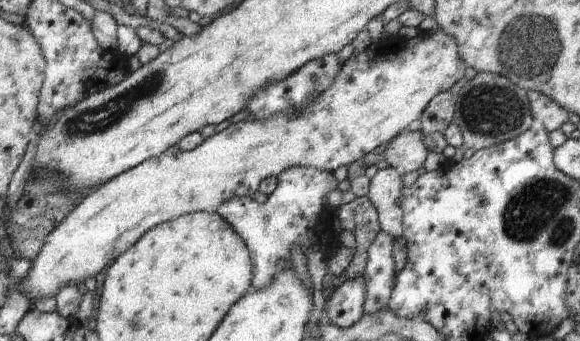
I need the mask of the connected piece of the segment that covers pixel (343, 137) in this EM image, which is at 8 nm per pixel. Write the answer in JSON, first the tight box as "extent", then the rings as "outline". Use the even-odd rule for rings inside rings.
{"extent":[20,28,468,302],"outline":[[[438,28],[432,33],[419,32],[416,38],[397,38],[390,39],[388,41],[382,39],[380,42],[372,43],[364,52],[359,54],[352,54],[348,60],[346,60],[340,70],[338,76],[334,80],[334,83],[326,91],[308,106],[306,111],[297,113],[294,115],[279,115],[266,121],[250,121],[245,120],[228,126],[226,130],[218,132],[218,134],[204,140],[204,143],[192,151],[179,151],[179,152],[164,152],[161,156],[146,160],[139,166],[108,180],[105,184],[92,190],[90,194],[87,194],[78,202],[77,206],[72,210],[72,213],[59,223],[55,227],[55,230],[46,238],[45,246],[39,251],[38,257],[32,261],[32,268],[30,268],[29,274],[20,280],[22,286],[22,294],[24,294],[30,302],[34,302],[39,297],[52,297],[55,296],[65,285],[77,285],[80,281],[84,282],[89,276],[95,276],[109,266],[120,254],[123,254],[134,246],[136,242],[141,238],[142,235],[146,234],[152,228],[157,225],[163,224],[167,221],[175,220],[180,216],[205,211],[206,213],[217,213],[218,208],[228,200],[235,197],[252,197],[256,191],[259,190],[259,185],[269,177],[278,177],[284,170],[289,167],[313,167],[317,170],[322,170],[328,173],[333,173],[337,168],[341,166],[349,166],[355,161],[360,161],[367,154],[372,153],[381,144],[386,144],[392,141],[397,135],[400,135],[407,128],[416,126],[422,112],[428,107],[431,100],[434,99],[439,93],[450,91],[456,82],[461,80],[465,76],[465,71],[468,66],[466,62],[460,57],[458,51],[458,44],[455,42],[453,37],[445,34],[442,28]]]}

